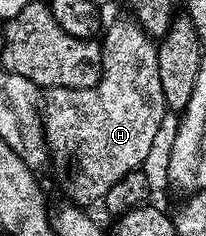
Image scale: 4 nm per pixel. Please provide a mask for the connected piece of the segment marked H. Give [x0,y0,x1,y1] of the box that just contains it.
[41,19,169,206]

